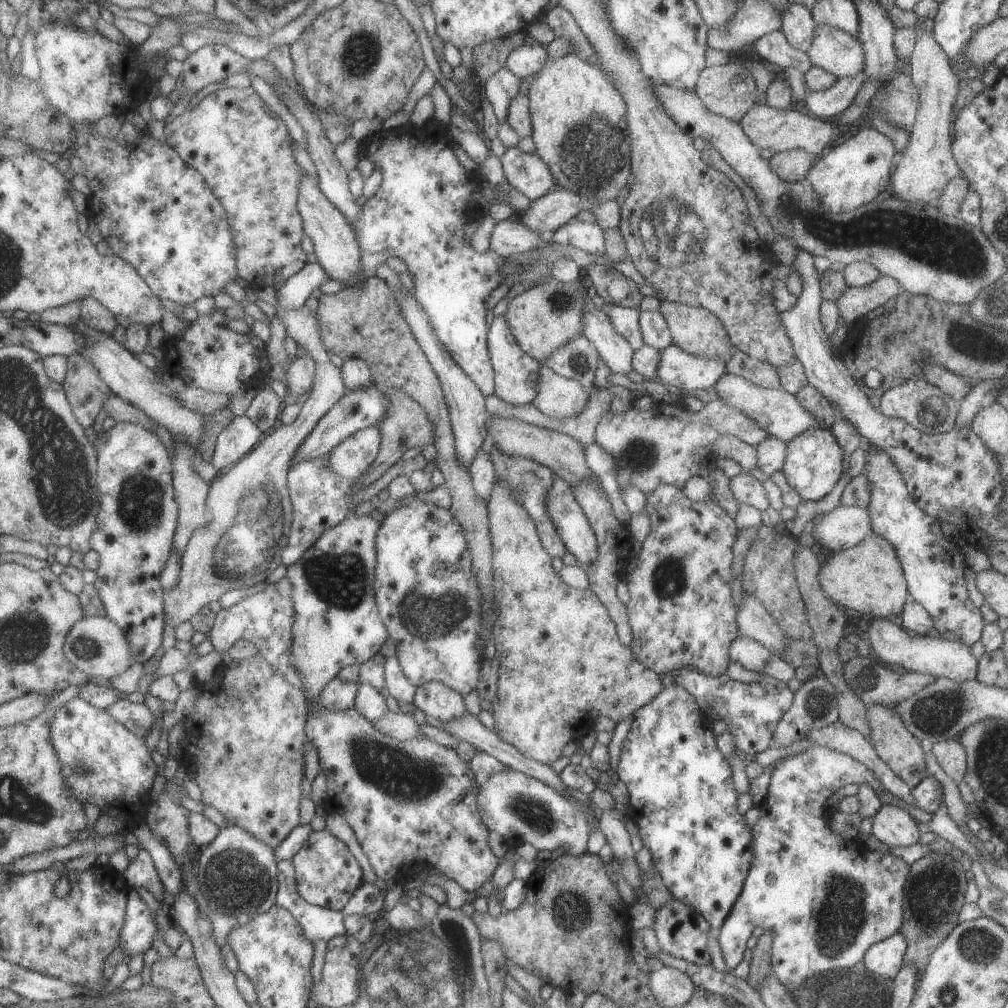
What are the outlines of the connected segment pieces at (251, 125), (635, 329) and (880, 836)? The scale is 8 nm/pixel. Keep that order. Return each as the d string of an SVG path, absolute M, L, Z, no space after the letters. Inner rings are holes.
M222 86L205 96L191 110L183 110L179 116L169 116L164 123L167 146L203 178L211 194L223 206L235 248L238 277L248 284L248 290L271 287L277 292L279 286L301 270L307 260L300 246L304 231L296 208L297 184L304 170L293 158L293 140L281 118L271 113L251 87Z
M606 304L605 306L609 308L605 314L609 318L613 330L631 346L631 349L635 351L644 346L638 324L640 311L616 305Z
M882 805L873 816L871 834L888 847L907 847L919 840L917 825L905 809Z

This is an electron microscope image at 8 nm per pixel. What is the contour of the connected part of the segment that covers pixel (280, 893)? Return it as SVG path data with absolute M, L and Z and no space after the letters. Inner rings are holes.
M276 860L278 888L274 903L291 914L307 940L329 940L346 935L344 917L339 911L308 904L296 890L294 867L290 860Z

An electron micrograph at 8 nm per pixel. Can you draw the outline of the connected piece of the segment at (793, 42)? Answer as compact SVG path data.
M787 1L788 7L783 11L780 31L787 43L801 52L807 52L815 35L815 22L810 10L803 4Z

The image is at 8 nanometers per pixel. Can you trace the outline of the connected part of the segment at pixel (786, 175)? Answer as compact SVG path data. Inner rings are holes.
M792 149L773 153L768 160L771 172L775 172L784 182L798 182L806 179L807 172L814 163L815 156L802 149Z

